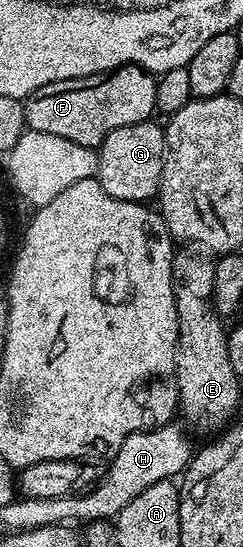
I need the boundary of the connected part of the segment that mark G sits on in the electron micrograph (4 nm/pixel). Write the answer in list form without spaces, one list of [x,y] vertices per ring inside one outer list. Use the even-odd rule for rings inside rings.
[[[146,121],[135,125],[123,125],[115,133],[107,133],[97,151],[96,179],[119,201],[145,203],[161,189],[163,165],[165,164],[165,128],[157,121]]]

